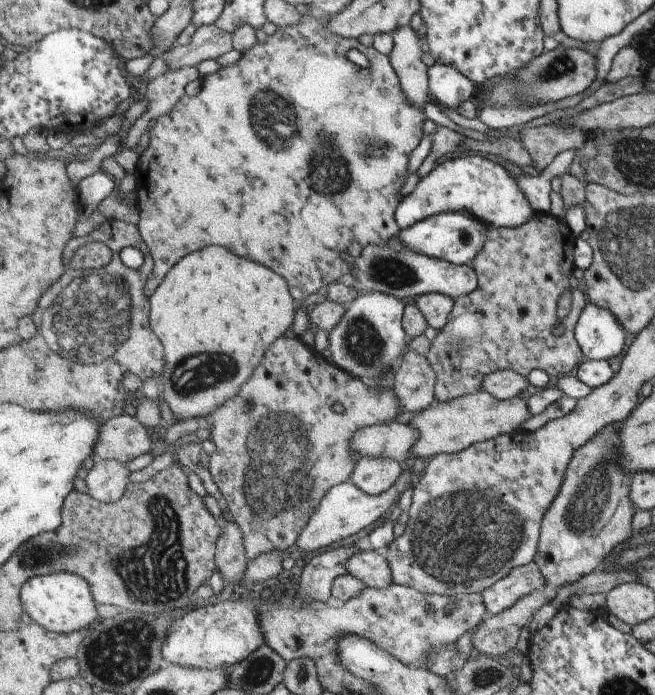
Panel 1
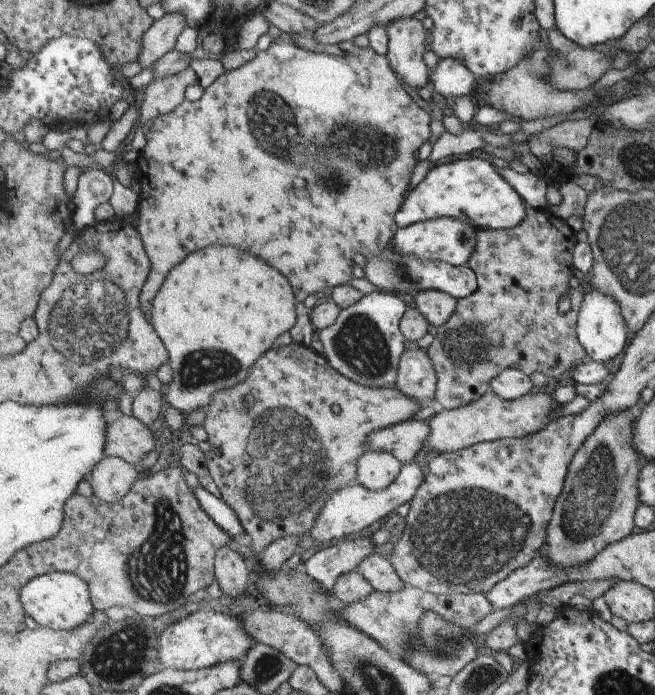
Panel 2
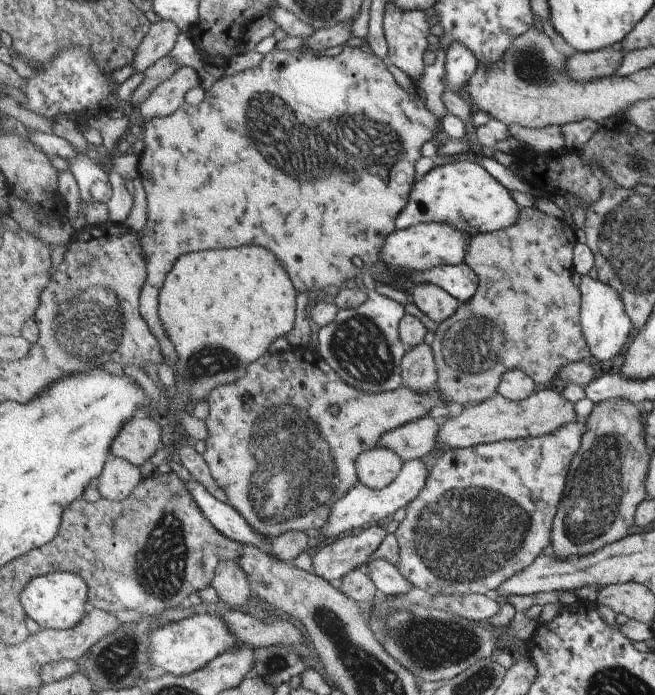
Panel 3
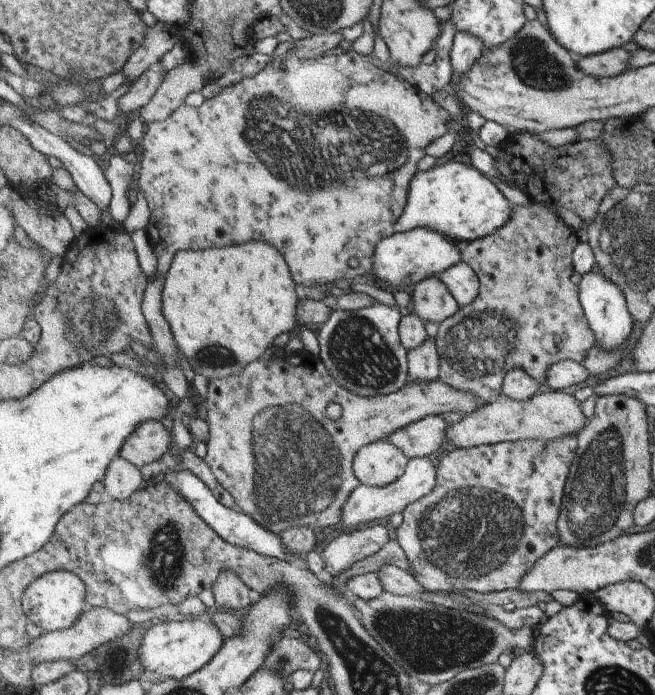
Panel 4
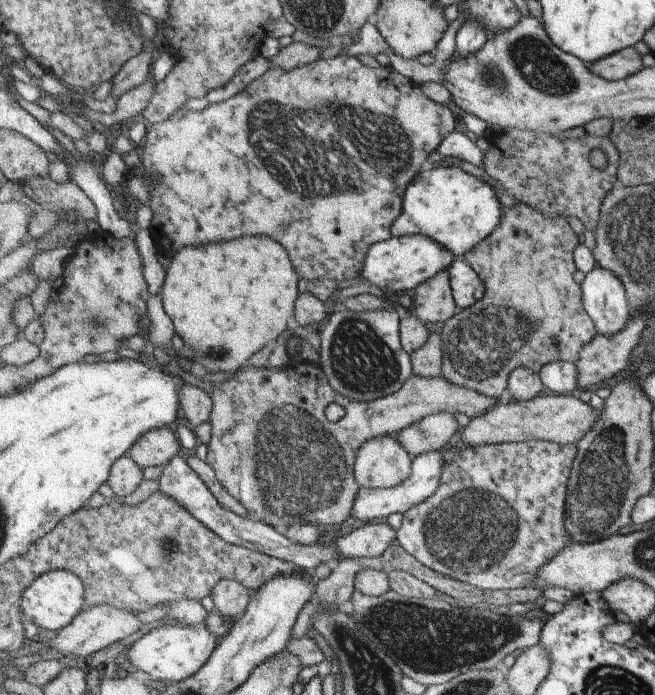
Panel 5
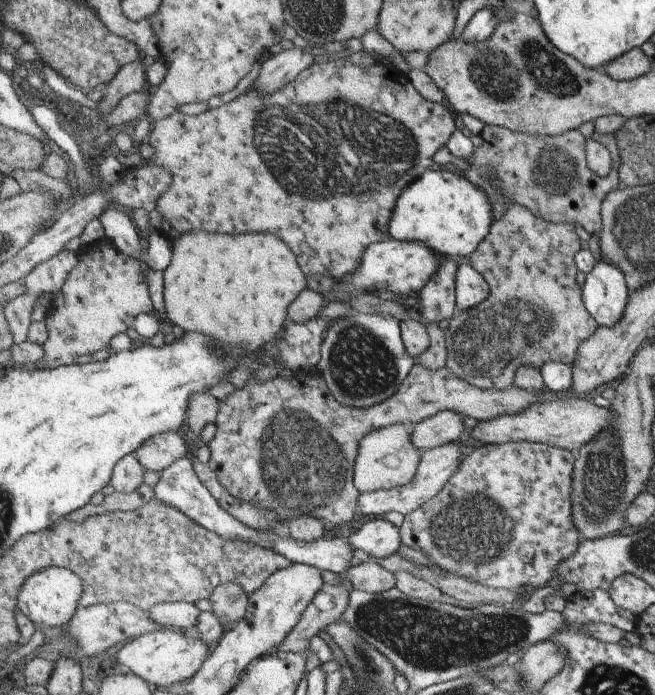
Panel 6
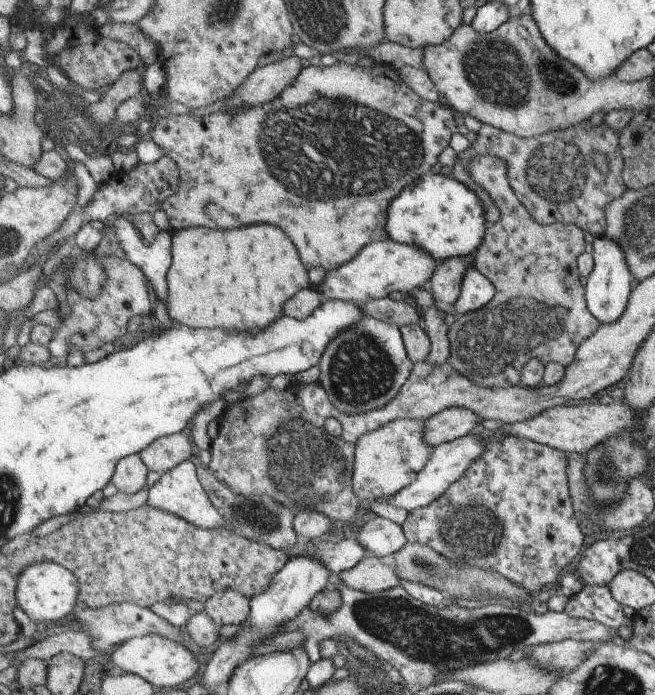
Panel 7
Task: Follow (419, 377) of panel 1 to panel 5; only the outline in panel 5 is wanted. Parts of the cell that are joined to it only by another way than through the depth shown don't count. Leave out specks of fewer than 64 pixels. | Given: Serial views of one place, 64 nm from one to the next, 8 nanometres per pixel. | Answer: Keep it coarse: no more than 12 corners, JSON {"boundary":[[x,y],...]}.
{"boundary":[[441,334],[410,354],[413,374],[442,376]]}

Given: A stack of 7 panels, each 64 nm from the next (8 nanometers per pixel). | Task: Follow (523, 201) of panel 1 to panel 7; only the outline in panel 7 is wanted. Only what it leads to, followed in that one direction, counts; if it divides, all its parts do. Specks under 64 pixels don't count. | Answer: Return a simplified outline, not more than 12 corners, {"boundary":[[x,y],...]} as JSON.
{"boundary":[[428,173],[395,198],[386,230],[441,263],[476,254],[485,206]]}

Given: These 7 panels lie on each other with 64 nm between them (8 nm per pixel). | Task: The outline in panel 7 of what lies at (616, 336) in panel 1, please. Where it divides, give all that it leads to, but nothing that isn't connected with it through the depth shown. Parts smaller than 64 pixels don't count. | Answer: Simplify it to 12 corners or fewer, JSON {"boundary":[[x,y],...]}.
{"boundary":[[607,236],[586,302],[601,324],[624,316],[636,283],[623,250]]}

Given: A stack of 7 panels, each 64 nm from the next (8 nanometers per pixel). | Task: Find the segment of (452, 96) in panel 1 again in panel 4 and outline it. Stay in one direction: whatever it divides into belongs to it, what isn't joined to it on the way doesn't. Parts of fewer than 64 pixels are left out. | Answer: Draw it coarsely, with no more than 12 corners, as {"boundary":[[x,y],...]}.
{"boundary":[[458,30],[451,62],[457,74],[469,72],[484,52],[483,38]]}

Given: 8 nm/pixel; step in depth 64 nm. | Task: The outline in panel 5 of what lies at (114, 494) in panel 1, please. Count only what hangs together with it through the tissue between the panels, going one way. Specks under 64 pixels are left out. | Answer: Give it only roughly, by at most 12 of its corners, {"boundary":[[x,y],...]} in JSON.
{"boundary":[[125,455],[113,465],[108,484],[115,497],[133,494],[143,468]]}

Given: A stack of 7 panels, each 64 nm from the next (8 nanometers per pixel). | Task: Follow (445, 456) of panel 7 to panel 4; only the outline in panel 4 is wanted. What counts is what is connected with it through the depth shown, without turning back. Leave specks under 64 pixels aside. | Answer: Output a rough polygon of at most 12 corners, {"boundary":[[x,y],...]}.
{"boundary":[[411,458],[384,487],[361,483],[343,506],[345,528],[383,522],[433,492],[438,465]]}

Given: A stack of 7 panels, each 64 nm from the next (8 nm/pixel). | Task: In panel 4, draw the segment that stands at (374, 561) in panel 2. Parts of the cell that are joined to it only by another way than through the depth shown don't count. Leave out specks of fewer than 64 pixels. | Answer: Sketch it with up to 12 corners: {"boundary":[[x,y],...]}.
{"boundary":[[383,566],[378,574],[387,592],[419,597],[430,592],[412,573]]}

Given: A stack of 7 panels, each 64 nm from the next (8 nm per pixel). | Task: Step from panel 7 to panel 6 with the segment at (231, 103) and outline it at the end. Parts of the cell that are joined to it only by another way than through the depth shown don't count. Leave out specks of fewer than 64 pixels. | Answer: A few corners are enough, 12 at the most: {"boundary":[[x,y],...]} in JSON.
{"boundary":[[294,47],[265,59],[252,88],[274,93],[313,64]]}

